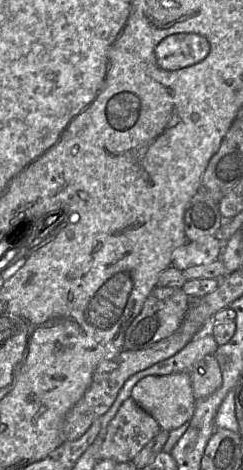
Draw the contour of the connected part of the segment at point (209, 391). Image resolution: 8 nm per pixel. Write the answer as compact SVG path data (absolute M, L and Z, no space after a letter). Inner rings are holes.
M211 354L206 355L200 361L195 363L190 371L190 375L192 379L192 391L195 397L195 407L196 400L206 398L212 395L221 387L223 381L221 368L214 355Z

